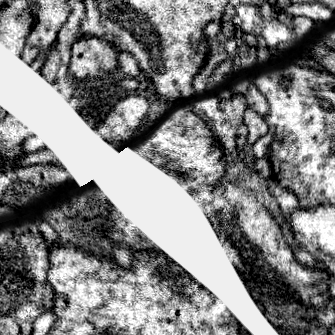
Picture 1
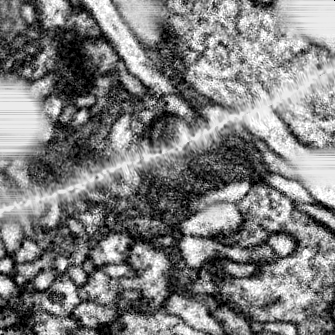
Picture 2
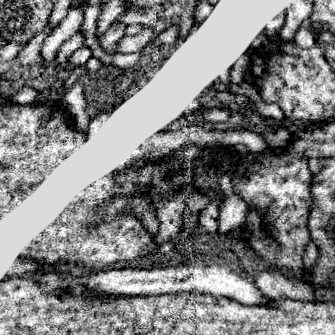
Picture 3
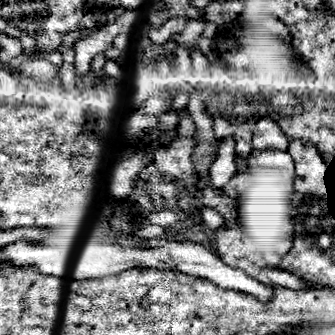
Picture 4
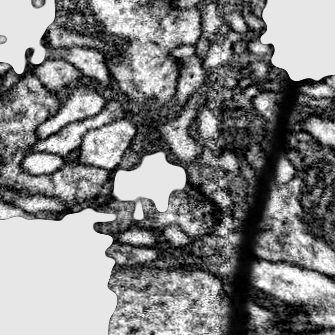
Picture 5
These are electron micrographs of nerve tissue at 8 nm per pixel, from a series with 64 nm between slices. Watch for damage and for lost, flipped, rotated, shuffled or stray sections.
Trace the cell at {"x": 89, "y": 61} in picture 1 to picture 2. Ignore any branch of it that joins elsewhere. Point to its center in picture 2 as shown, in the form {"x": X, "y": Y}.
{"x": 236, "y": 326}

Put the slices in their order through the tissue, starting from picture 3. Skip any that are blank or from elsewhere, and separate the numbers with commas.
3, 4, 2, 5, 1

